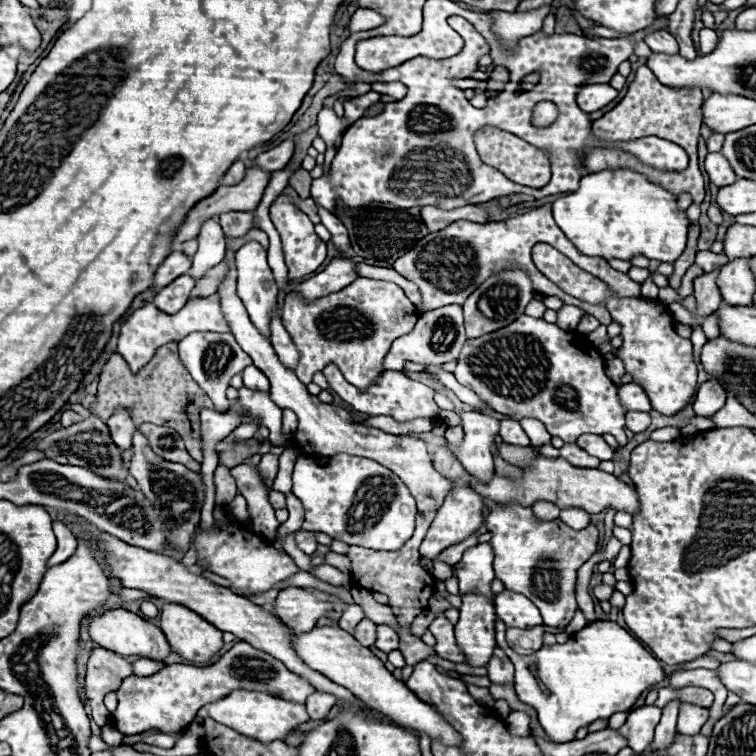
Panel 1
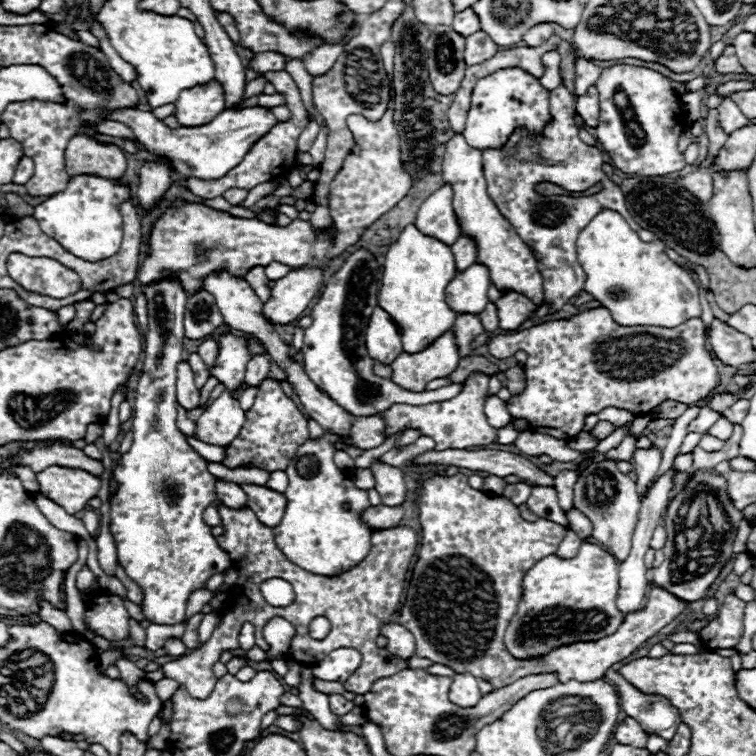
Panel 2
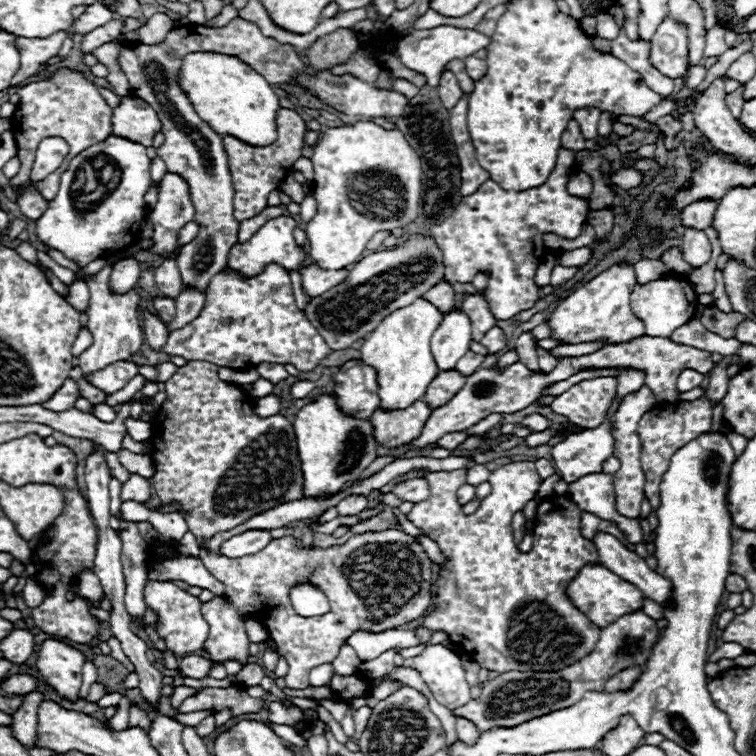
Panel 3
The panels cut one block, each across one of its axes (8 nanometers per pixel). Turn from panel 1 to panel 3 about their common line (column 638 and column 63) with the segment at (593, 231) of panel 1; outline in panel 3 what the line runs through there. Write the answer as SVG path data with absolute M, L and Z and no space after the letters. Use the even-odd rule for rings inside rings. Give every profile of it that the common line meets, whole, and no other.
M108 136L100 144L86 148L70 162L68 170L62 174L56 198L48 202L46 212L36 220L36 236L44 246L62 252L66 258L78 262L80 266L86 266L104 254L124 250L132 246L140 236L140 224L146 216L144 194L148 192L148 188L150 188L150 158L146 156L146 148L126 138Z

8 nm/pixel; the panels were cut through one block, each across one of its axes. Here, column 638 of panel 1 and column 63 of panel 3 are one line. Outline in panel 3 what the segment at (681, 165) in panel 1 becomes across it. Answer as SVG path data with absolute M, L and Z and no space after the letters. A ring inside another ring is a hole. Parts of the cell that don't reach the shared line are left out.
M46 138L46 140L42 140L36 148L36 158L34 158L34 164L32 164L30 180L40 182L48 174L52 174L62 164L68 150L70 148L68 148L68 142L64 138Z

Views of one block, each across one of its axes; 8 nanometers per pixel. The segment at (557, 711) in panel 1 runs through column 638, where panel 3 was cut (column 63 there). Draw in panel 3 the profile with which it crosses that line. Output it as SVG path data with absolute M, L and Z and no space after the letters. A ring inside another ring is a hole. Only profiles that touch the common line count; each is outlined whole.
M46 640L36 656L36 668L44 682L68 700L78 700L84 662L84 654L62 640Z

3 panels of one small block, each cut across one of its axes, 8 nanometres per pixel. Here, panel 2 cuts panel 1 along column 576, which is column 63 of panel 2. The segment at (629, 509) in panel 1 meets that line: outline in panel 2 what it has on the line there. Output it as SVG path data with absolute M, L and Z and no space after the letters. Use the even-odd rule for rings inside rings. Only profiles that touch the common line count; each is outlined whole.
M50 466L36 474L40 494L62 506L68 514L76 514L86 508L88 500L98 496L100 480L78 468Z

